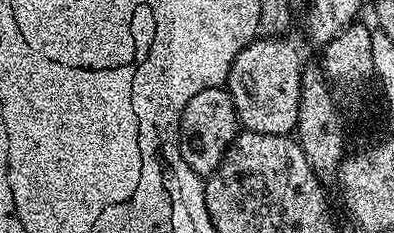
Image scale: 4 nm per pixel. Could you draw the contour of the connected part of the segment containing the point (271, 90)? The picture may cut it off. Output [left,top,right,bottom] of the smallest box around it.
[226,38,309,134]

